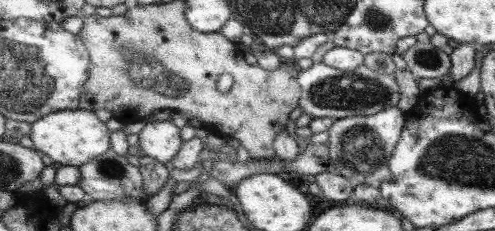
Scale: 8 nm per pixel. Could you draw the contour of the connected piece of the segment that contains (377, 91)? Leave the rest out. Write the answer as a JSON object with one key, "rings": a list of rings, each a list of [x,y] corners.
{"rings":[[[321,61],[313,63],[307,70],[299,72],[299,108],[309,118],[342,119],[350,116],[369,116],[396,106],[399,100],[399,88],[392,75],[375,74],[363,63],[355,70],[337,70]]]}

